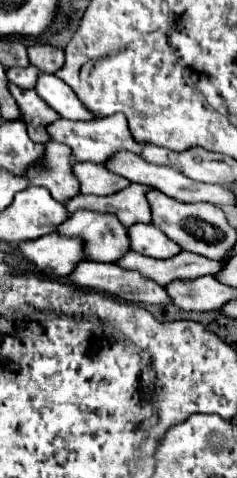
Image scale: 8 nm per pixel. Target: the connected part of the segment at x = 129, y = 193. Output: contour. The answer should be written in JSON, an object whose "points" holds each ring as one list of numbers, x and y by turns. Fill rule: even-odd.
{"points":[[130,184,112,196,84,196,78,194,64,202,68,214,76,210,92,210,98,214,114,214,126,228,136,222,150,224,150,208,146,200,148,186]]}

